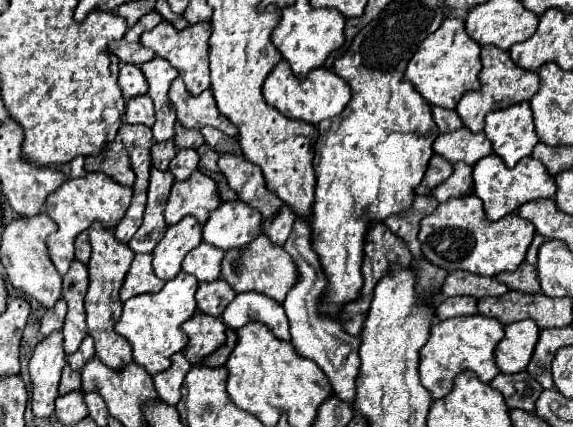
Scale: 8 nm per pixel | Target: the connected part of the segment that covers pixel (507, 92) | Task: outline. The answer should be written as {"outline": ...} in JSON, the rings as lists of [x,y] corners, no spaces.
{"outline":[[[481,46],[481,62],[483,62],[483,70],[479,74],[481,80],[481,90],[475,92],[465,92],[463,98],[457,104],[457,114],[463,120],[463,124],[471,130],[471,132],[481,132],[483,124],[485,124],[485,116],[491,110],[501,110],[501,108],[509,108],[513,104],[519,102],[527,102],[533,98],[533,94],[539,90],[539,76],[537,72],[531,70],[523,70],[519,66],[513,64],[509,52],[497,48],[497,46]]]}

